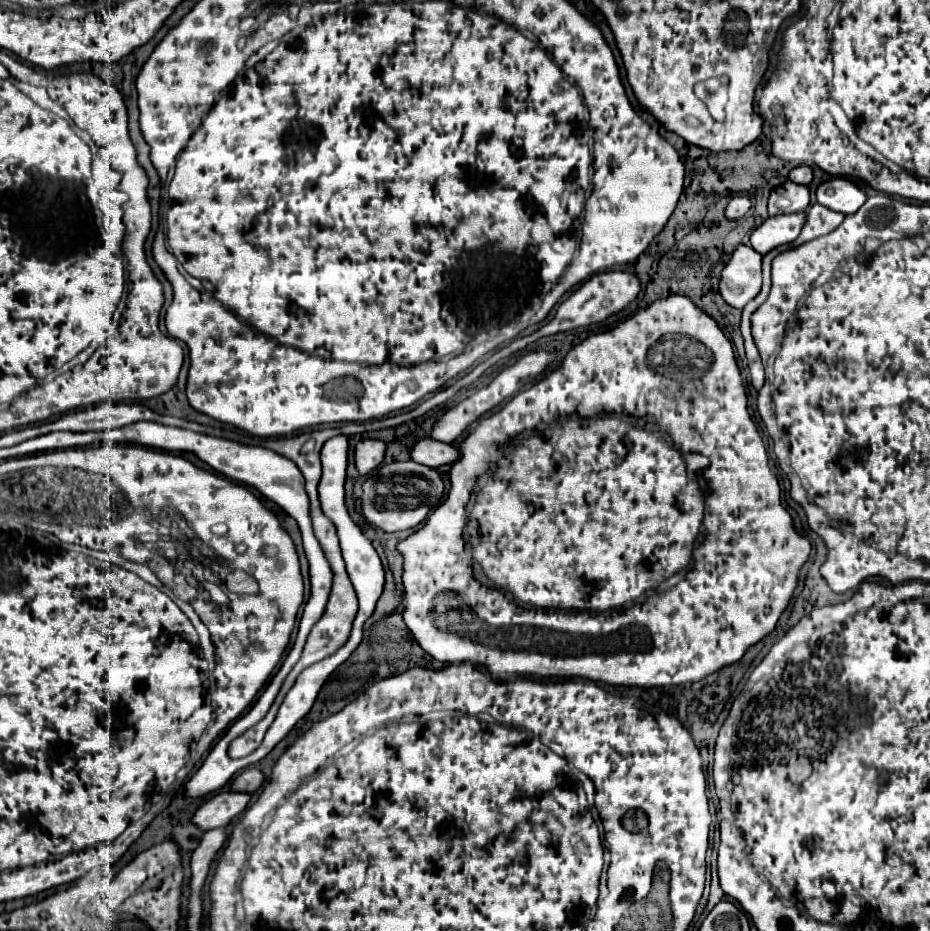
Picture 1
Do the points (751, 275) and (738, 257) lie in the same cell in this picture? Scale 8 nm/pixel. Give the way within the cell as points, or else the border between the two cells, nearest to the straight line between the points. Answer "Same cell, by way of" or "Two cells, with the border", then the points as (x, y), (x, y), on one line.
Same cell, by way of (747, 276)

